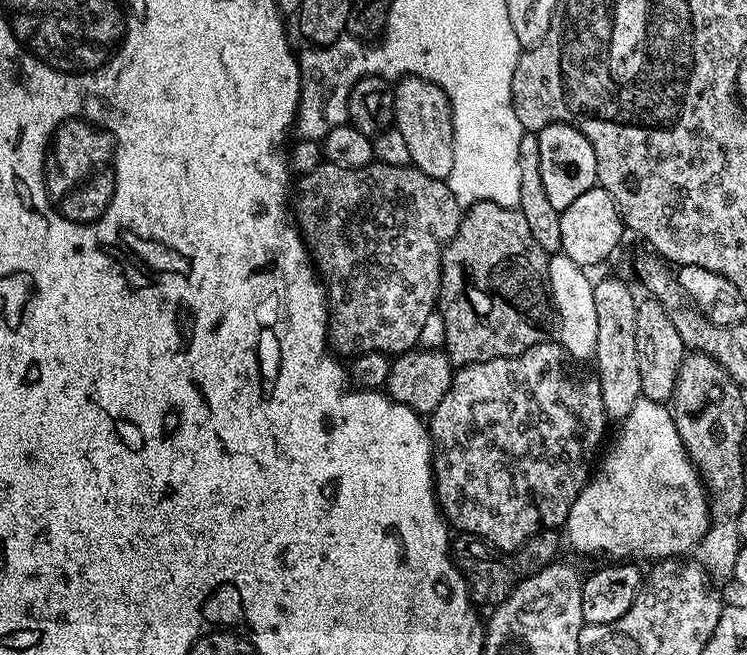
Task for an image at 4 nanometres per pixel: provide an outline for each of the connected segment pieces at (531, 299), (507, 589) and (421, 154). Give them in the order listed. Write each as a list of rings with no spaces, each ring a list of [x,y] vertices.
[[[478,202],[471,205],[461,215],[460,225],[454,234],[454,238],[444,245],[444,253],[440,259],[440,294],[438,297],[438,311],[440,317],[446,322],[446,338],[444,339],[443,351],[446,353],[453,365],[463,366],[466,364],[477,364],[478,362],[490,362],[494,358],[506,358],[507,356],[517,356],[530,346],[538,346],[549,339],[548,336],[554,332],[554,309],[552,307],[552,296],[548,292],[548,257],[549,253],[538,246],[534,234],[530,234],[530,226],[526,223],[526,218],[519,210],[519,207],[507,208],[498,206],[494,202]]]
[[[544,528],[515,552],[501,552],[478,536],[460,534],[457,537],[457,540],[456,537],[454,540],[456,567],[464,573],[464,581],[468,583],[468,594],[476,606],[481,606],[480,604],[495,606],[502,603],[525,576],[538,574],[549,564],[557,563],[559,556],[556,555],[560,552],[560,540],[562,544],[561,533],[555,528]]]
[[[417,76],[403,77],[393,92],[393,123],[409,147],[412,164],[428,177],[447,181],[454,166],[452,107],[449,106],[447,94],[437,84]]]

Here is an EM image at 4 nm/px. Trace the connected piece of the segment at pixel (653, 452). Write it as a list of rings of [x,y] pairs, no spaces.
[[[641,399],[634,402],[634,410],[630,410],[630,414],[619,425],[620,433],[616,436],[616,448],[612,448],[608,452],[608,457],[600,464],[600,469],[591,473],[590,479],[585,484],[584,489],[578,494],[578,498],[574,498],[574,506],[570,506],[570,514],[566,521],[566,529],[568,528],[568,536],[566,532],[566,540],[572,543],[572,548],[576,552],[585,552],[588,556],[600,556],[605,552],[608,558],[616,562],[624,562],[631,558],[633,561],[648,560],[647,562],[659,562],[661,560],[670,560],[673,558],[683,557],[685,554],[699,545],[700,540],[706,534],[708,529],[708,521],[710,519],[710,497],[705,489],[703,479],[696,467],[693,466],[692,460],[686,454],[682,438],[678,434],[676,424],[672,420],[672,413],[663,403],[655,400]]]

